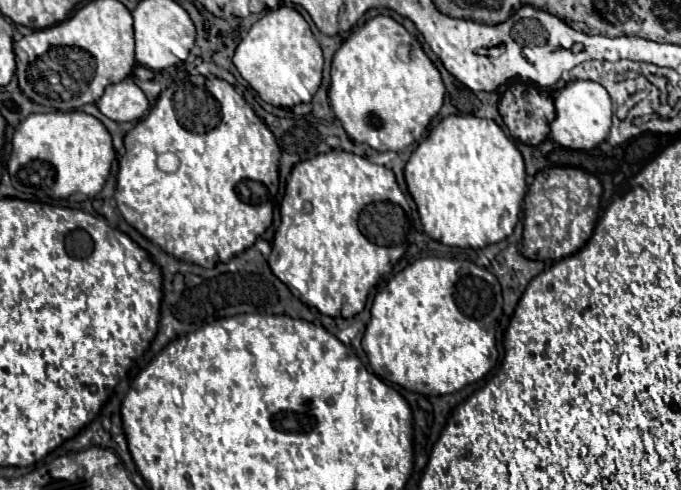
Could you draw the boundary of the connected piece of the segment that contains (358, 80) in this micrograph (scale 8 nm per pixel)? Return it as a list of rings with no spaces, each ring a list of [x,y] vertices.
[[[375,16],[355,30],[337,50],[331,64],[329,100],[335,116],[351,140],[369,144],[377,152],[399,152],[417,142],[427,130],[429,122],[443,106],[445,86],[439,70],[423,52],[421,44],[391,16]]]

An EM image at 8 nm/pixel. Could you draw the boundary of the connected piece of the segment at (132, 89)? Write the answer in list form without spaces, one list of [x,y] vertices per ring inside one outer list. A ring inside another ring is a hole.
[[[127,78],[119,84],[107,86],[103,100],[97,100],[97,108],[115,122],[133,122],[145,116],[149,102],[143,90],[131,78]]]

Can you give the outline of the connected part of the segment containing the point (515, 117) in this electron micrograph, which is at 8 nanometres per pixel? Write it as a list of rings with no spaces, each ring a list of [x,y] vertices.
[[[515,84],[499,100],[499,114],[509,134],[529,146],[541,144],[555,118],[553,98],[533,84]]]

